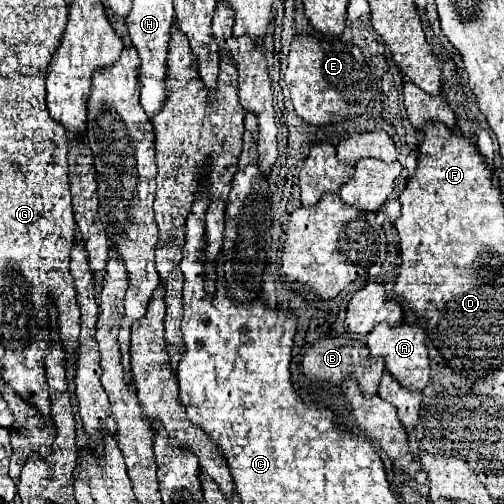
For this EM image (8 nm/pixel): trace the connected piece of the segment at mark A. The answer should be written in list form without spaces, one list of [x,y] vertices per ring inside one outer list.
[[[381,322],[369,332],[367,346],[371,350],[371,356],[385,360],[385,368],[405,388],[411,388],[411,390],[423,390],[425,388],[431,368],[429,368],[429,352],[425,346],[425,332],[421,326],[409,324],[409,322],[401,322],[399,326],[389,326],[387,322]]]

